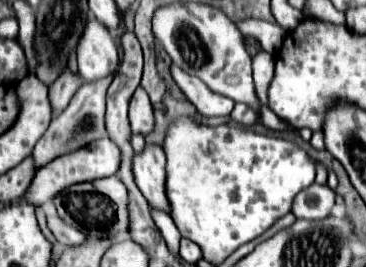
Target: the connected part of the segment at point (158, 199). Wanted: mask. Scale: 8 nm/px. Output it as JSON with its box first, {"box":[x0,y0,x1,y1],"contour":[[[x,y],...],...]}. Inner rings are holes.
{"box":[133,144,171,214],"contour":[[[147,144],[143,154],[137,154],[133,160],[133,174],[149,206],[171,214],[171,204],[165,190],[165,154],[161,146]]]}

